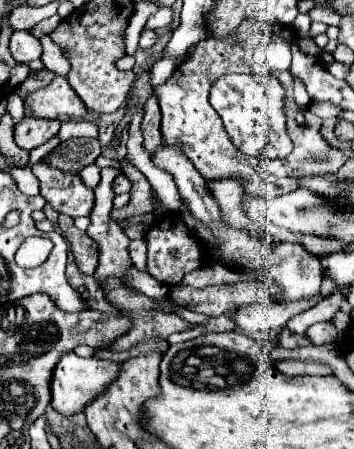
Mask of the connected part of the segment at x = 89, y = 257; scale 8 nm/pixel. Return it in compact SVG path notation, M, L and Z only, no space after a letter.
M75 228L75 246L71 247L75 262L79 266L79 272L85 276L93 276L99 260L99 250L97 244L85 234Z

